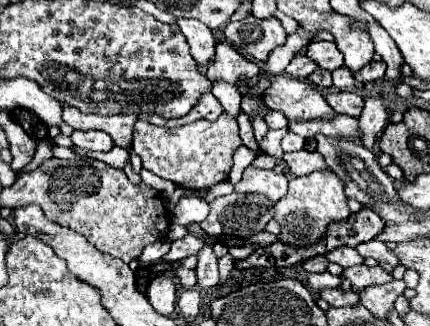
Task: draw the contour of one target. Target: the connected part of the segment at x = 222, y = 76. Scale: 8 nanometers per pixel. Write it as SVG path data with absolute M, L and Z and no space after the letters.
M218 42L216 60L208 66L206 76L212 82L224 80L240 88L242 80L250 80L258 76L258 72L260 68L252 60L248 60L246 56L240 56L240 52L236 52L228 42Z

